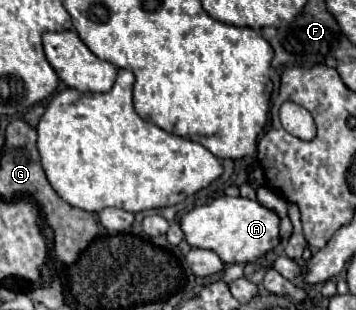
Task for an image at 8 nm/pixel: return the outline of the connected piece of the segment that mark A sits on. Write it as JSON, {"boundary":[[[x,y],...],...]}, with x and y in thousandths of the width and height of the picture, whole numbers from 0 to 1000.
{"boundary":[[[618,632],[596,658],[556,665],[534,677],[511,716],[511,748],[522,781],[539,800],[579,800],[607,813],[629,852],[697,852],[725,832],[736,832],[747,813],[770,806],[792,768],[787,768],[787,697],[736,665],[725,645],[702,639],[646,639]]]}

